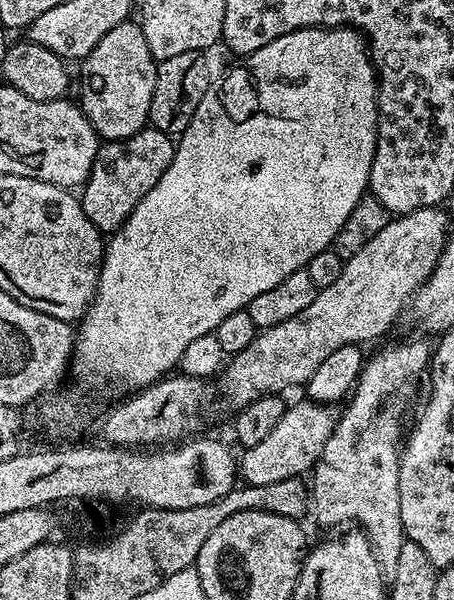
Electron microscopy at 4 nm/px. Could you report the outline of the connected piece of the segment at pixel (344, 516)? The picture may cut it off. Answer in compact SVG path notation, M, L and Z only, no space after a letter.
M411 339L408 343L381 348L372 359L370 356L346 400L347 408L338 416L333 433L325 441L325 449L321 449L321 457L309 475L309 503L315 506L316 521L323 527L358 525L371 543L375 560L383 568L383 578L387 581L397 573L397 557L405 542L401 525L396 404L418 375L428 370L432 354L430 342Z

